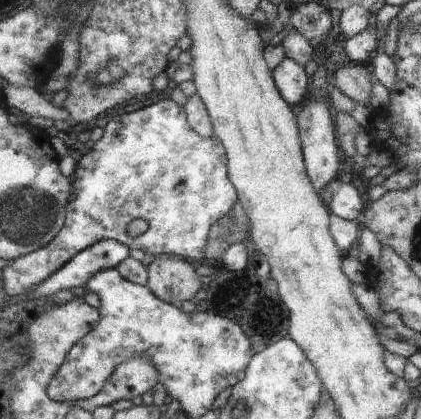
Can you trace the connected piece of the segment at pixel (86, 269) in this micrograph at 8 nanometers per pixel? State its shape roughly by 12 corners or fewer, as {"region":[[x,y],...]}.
{"region":[[103,240],[41,283],[30,299],[51,300],[83,289],[91,277],[115,269],[131,249]]}

